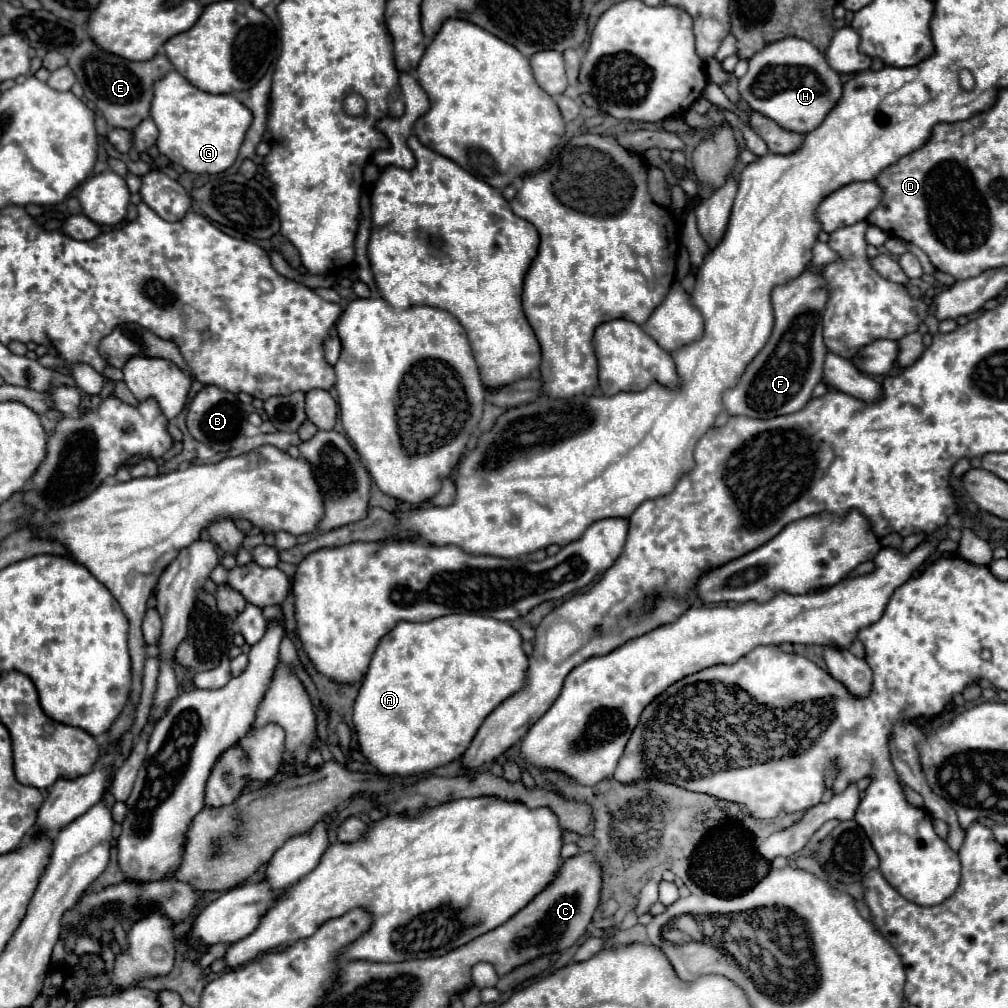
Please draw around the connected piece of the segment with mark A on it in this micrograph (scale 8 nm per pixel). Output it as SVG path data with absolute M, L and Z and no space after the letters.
M448 614L430 622L422 622L422 624L414 624L414 622L400 622L390 634L386 634L382 638L382 642L378 644L368 674L364 676L364 682L360 686L358 698L354 702L354 726L356 726L356 734L358 734L358 742L360 748L364 752L364 756L368 758L368 762L378 768L380 774L392 776L410 776L410 774L422 774L428 770L434 770L438 766L444 766L456 758L460 758L466 748L470 746L476 730L480 728L480 724L484 722L484 718L498 706L502 704L506 698L510 698L512 694L524 690L526 686L526 672L528 672L528 656L522 648L522 636L516 628L512 628L508 622L500 622L496 618L488 618L488 616L476 616L476 614Z

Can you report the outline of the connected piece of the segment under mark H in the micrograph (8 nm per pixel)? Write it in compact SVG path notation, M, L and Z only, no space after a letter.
M788 36L788 38L768 44L764 50L756 52L748 60L748 66L750 66L748 72L738 80L740 98L750 106L750 110L764 114L766 118L774 120L780 128L784 128L788 132L808 134L808 132L816 130L824 122L824 118L832 112L832 108L838 104L838 100L842 98L842 92L844 92L840 74L836 74L824 62L824 56L808 40L796 38L796 36Z

